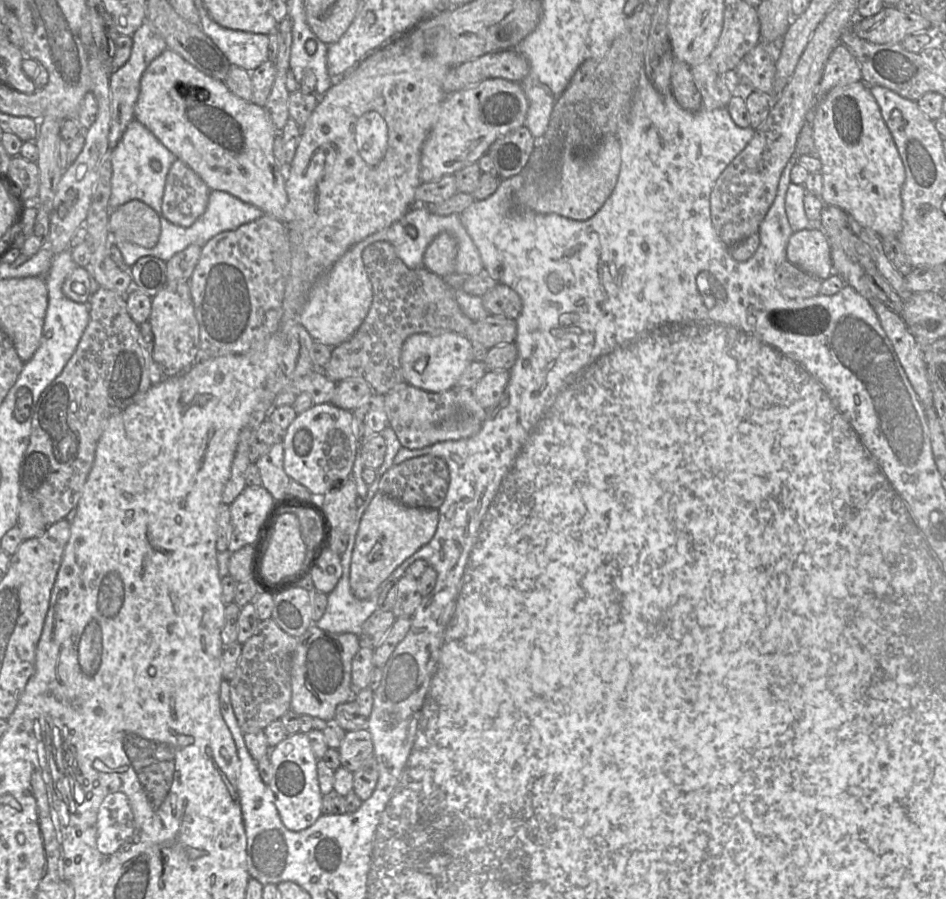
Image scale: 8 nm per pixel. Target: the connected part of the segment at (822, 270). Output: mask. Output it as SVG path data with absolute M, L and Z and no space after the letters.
M819 229L794 232L788 241L786 257L790 263L820 280L833 274L830 244Z

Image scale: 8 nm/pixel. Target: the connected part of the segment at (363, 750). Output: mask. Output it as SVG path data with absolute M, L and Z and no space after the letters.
M368 729L348 731L337 750L341 766L355 772L366 759L374 756L372 736Z

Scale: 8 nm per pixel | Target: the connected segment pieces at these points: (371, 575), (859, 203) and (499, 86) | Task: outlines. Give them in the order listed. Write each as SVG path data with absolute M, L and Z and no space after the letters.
M377 492L360 520L352 553L350 586L354 597L367 599L391 573L434 536L439 510L411 507Z
M859 81L830 90L813 109L812 131L815 155L822 164L823 189L820 198L824 204L839 207L881 238L899 236L902 230L901 190L906 177L905 168L870 87Z
M503 78L486 79L448 94L422 147L421 182L437 181L443 176L454 175L477 162L497 139L524 126L528 108L529 102L521 84Z

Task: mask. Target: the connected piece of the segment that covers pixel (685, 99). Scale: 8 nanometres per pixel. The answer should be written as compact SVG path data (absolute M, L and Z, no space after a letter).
M674 59L672 65L671 91L678 105L686 111L697 112L704 107L690 66L678 59Z

